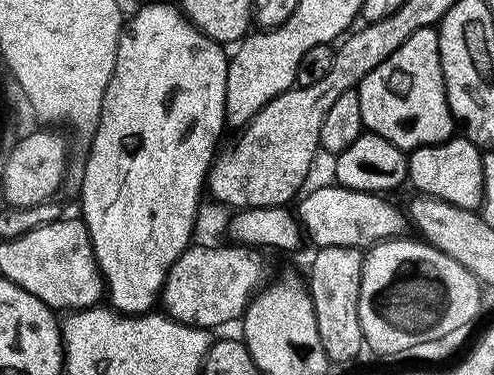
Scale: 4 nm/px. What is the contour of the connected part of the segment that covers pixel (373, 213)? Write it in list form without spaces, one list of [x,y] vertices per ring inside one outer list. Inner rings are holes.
[[[339,185],[331,186],[310,194],[298,210],[299,222],[317,248],[358,248],[368,251],[389,239],[399,238],[405,232],[403,229],[408,225],[405,214],[401,210],[399,212],[383,196],[358,193]]]

